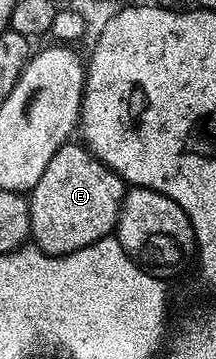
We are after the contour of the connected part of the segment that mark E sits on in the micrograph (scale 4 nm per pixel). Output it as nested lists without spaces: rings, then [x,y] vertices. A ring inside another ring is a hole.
[[[80,142],[64,143],[47,161],[43,177],[28,192],[29,233],[45,255],[70,255],[100,239],[110,238],[117,226],[127,184]]]

